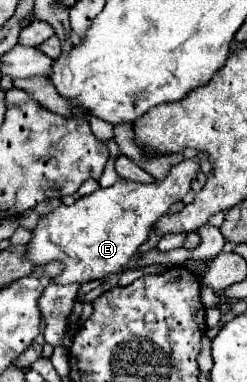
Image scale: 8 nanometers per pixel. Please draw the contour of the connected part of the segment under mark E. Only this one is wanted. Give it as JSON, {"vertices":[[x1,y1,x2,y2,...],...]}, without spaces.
{"vertices":[[198,154,192,160,184,160,172,166,166,178,150,184,120,178,114,186,98,188,96,192,78,198,72,206,52,210,42,216,34,228,32,240,28,242,28,258,34,264,48,264,52,260,62,262,64,272,56,276,56,284,84,284,122,272,138,248,148,240,158,218,190,190,190,182,198,174,200,162,206,158,206,154]]}

